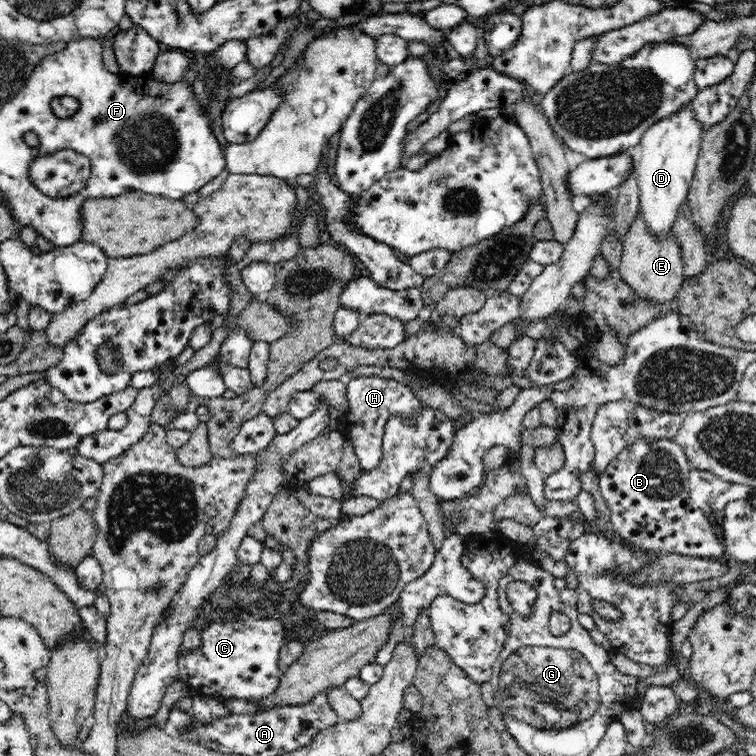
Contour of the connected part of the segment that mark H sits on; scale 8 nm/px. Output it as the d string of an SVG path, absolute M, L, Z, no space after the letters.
M378 376L351 378L347 382L346 398L348 410L339 418L336 430L341 431L351 440L354 452L360 461L361 470L364 472L378 468L382 460L384 426L388 418L390 416L410 418L410 414L418 414L420 408L425 406L408 385Z

